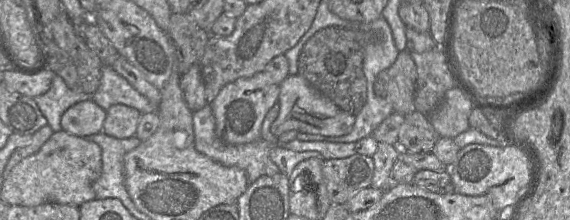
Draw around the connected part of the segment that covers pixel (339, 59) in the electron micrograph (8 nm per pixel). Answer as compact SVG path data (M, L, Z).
M336 26L324 28L303 46L298 59L298 74L341 110L356 116L367 101L367 80L363 71L365 48L378 37L378 34L372 36L371 33Z

